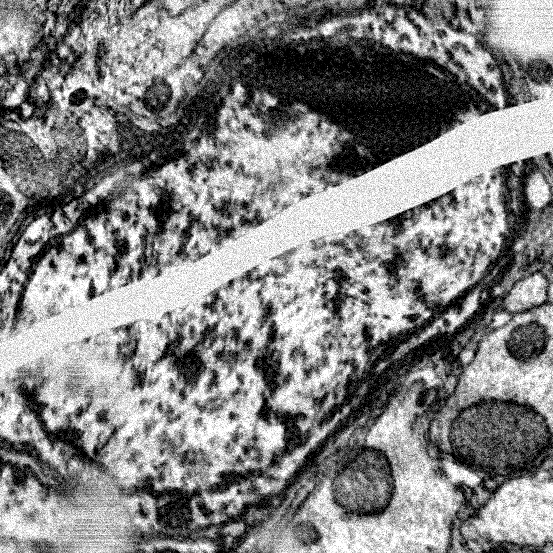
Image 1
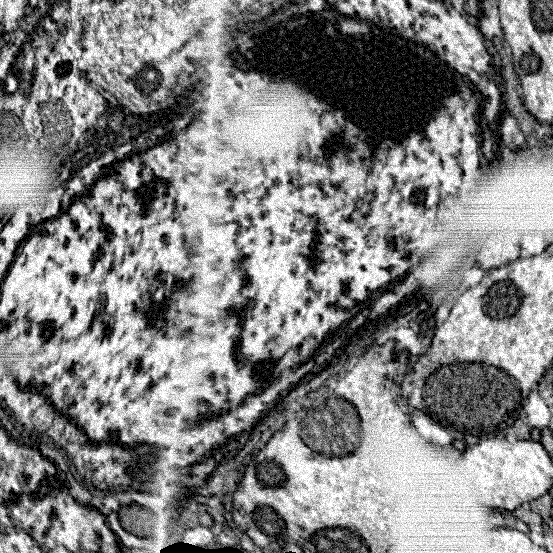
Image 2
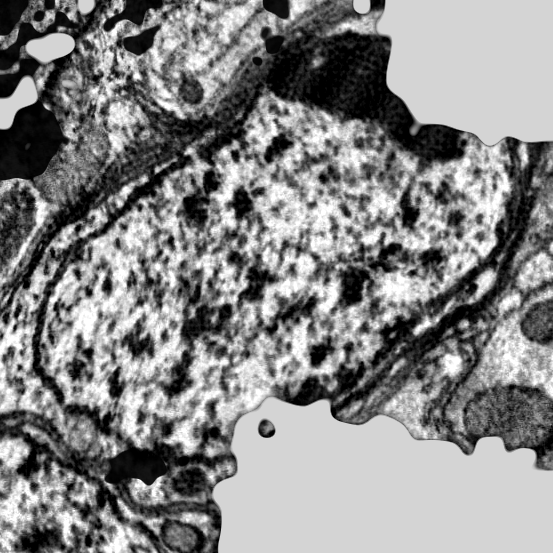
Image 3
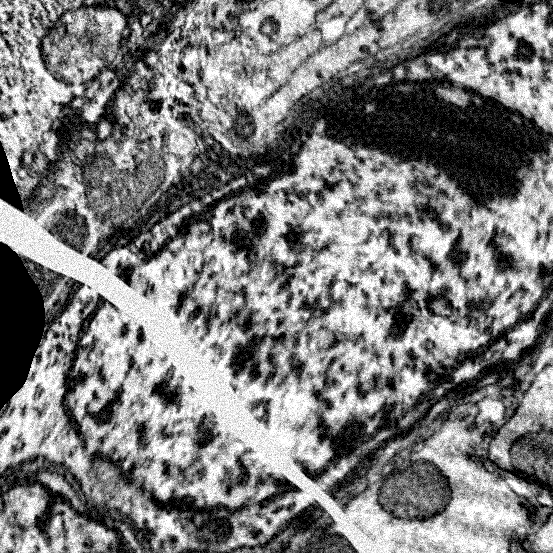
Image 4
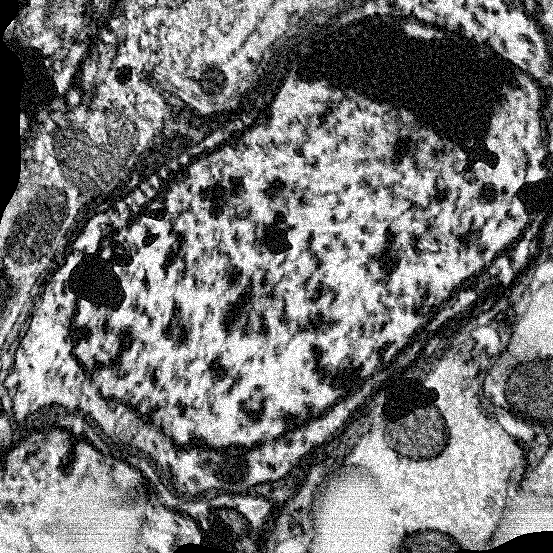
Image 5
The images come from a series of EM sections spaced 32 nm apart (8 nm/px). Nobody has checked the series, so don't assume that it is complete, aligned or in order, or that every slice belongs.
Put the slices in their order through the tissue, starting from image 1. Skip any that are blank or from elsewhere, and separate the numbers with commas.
1, 2, 5, 4, 3

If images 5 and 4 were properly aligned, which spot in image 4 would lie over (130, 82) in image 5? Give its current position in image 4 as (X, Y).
(163, 115)

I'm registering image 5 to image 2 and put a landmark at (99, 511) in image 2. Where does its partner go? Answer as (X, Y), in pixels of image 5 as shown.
(190, 515)

